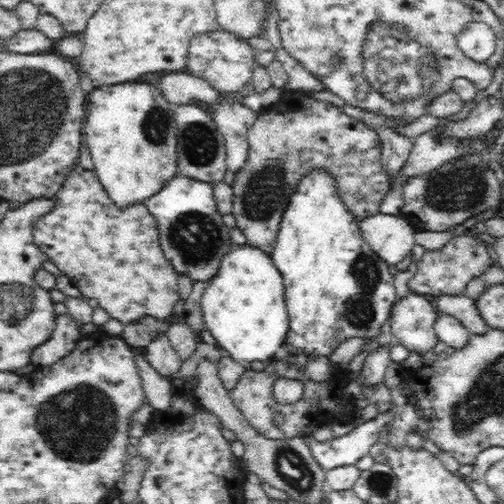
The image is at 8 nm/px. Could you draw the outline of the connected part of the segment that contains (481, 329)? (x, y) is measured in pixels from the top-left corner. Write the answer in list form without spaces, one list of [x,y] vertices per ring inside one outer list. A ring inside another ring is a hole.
[[[464,294],[441,295],[434,303],[438,310],[458,319],[470,334],[486,334],[490,330],[487,322],[480,317],[474,300],[470,300]]]

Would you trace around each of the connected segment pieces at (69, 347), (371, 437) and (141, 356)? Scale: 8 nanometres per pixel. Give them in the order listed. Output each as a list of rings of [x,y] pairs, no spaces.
[[[68,314],[58,315],[52,337],[32,350],[29,354],[30,362],[36,367],[54,364],[59,358],[72,352],[81,340],[78,323]]]
[[[388,408],[388,412],[382,412],[377,416],[354,425],[347,434],[332,438],[325,442],[318,442],[314,437],[306,437],[308,446],[318,464],[323,470],[337,466],[354,465],[355,462],[365,457],[370,448],[392,430],[392,422],[396,420],[396,408]]]
[[[132,347],[132,353],[145,394],[144,404],[155,410],[165,410],[170,404],[172,386],[148,362],[145,347]]]

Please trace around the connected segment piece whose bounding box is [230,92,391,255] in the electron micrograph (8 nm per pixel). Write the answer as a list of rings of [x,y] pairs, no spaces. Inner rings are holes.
[[[298,94],[293,105],[282,105],[272,112],[261,112],[252,128],[248,131],[249,149],[246,162],[235,172],[233,182],[233,207],[231,210],[236,228],[246,236],[248,245],[260,247],[269,255],[276,246],[276,238],[288,208],[289,196],[298,192],[303,178],[312,172],[323,172],[331,176],[335,184],[336,196],[343,202],[349,214],[359,223],[365,217],[380,213],[380,206],[391,189],[390,173],[384,169],[382,162],[382,139],[380,135],[367,127],[362,121],[342,112],[342,107],[334,106],[326,100],[319,100]]]

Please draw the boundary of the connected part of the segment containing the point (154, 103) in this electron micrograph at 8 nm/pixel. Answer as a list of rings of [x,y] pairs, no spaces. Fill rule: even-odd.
[[[128,81],[94,88],[88,94],[89,112],[83,127],[93,169],[110,198],[120,205],[145,201],[177,172],[177,124],[172,104],[157,86],[147,82]]]

